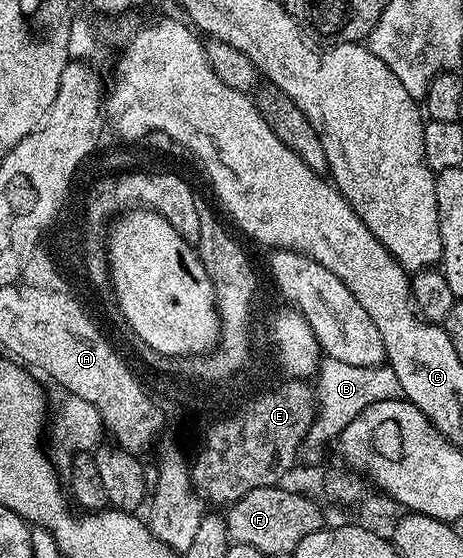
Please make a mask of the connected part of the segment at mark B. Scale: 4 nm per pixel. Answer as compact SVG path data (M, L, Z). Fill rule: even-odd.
M323 356L316 373L317 411L311 427L303 437L299 447L298 458L307 465L323 464L322 457L326 447L340 436L349 423L357 415L374 403L399 400L403 393L398 375L387 365L378 368L353 367L348 363L339 362L333 357Z

